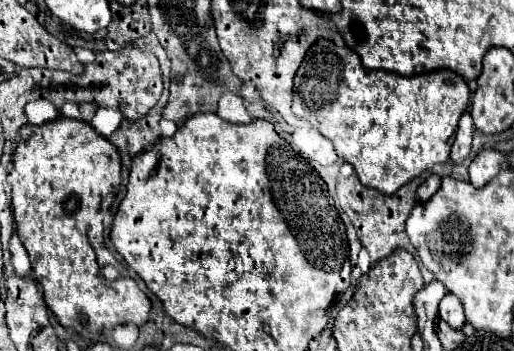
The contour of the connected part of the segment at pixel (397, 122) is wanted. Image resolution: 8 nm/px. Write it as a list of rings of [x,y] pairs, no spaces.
[[[319,39],[309,49],[295,75],[293,113],[299,119],[317,125],[317,129],[333,143],[337,155],[353,165],[361,185],[391,195],[435,163],[449,161],[457,123],[467,111],[469,99],[471,91],[467,81],[451,69],[415,77],[401,77],[389,71],[369,71],[361,67],[361,59],[355,51],[349,51],[349,47],[337,47],[333,41]]]

